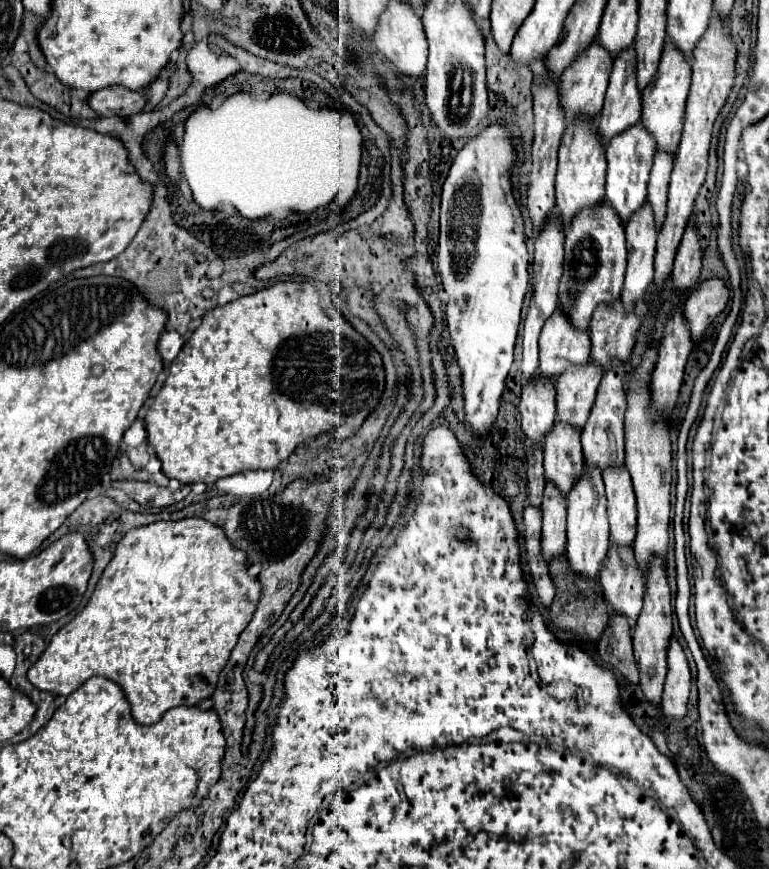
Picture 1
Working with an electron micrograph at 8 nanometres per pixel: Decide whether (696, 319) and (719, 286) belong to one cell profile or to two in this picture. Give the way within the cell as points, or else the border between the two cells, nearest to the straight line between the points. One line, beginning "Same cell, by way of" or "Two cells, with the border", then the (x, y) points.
Same cell, by way of (710, 304)

